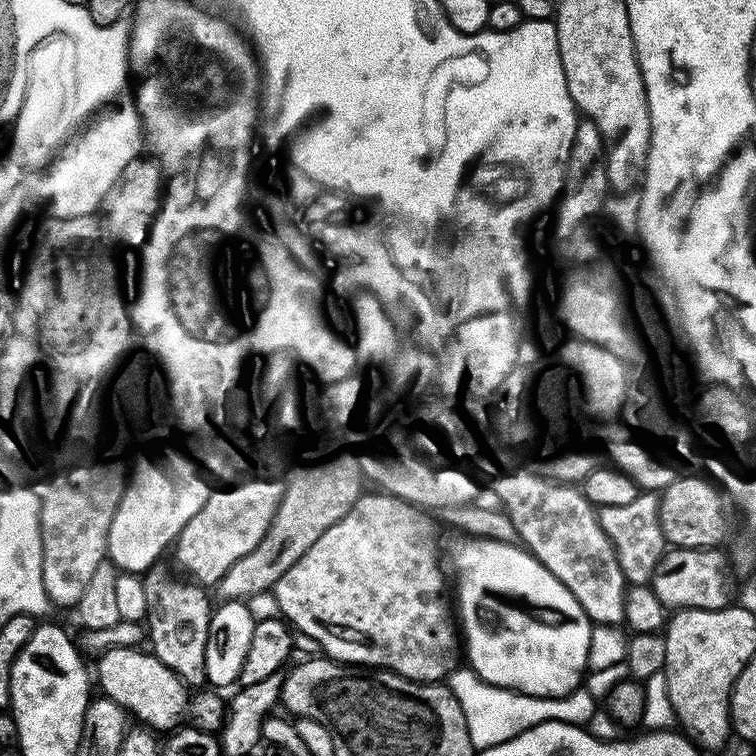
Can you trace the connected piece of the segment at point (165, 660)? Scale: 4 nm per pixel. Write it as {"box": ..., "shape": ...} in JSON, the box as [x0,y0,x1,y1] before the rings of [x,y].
{"box":[142,571,213,685],"shape":[[[149,571],[143,577],[145,580],[142,581],[148,603],[146,640],[152,643],[150,651],[153,656],[158,657],[162,666],[168,666],[170,670],[174,670],[174,674],[178,674],[185,684],[203,685],[206,638],[213,605],[208,604],[208,596],[199,583],[183,584],[180,580],[171,580],[164,572],[156,571]]]}

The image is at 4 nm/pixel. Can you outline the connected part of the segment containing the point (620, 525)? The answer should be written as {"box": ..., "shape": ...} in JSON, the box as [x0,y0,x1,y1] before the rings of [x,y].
{"box":[598,494,666,586],"shape":[[[638,494],[627,506],[606,506],[599,509],[598,523],[616,552],[618,566],[624,571],[629,585],[644,586],[649,583],[657,561],[666,550],[666,543],[659,526],[657,497],[652,494]]]}

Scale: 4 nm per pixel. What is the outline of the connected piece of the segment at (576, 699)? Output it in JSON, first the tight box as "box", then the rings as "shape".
{"box":[446,666,598,749],"shape":[[[460,666],[447,677],[446,683],[452,689],[454,698],[466,714],[466,726],[470,730],[470,742],[473,749],[493,748],[527,728],[538,726],[547,720],[557,720],[563,724],[587,725],[588,720],[598,711],[596,700],[584,686],[575,688],[566,696],[549,698],[547,696],[526,696],[523,692],[513,692],[511,688],[499,688],[481,680],[471,667]]]}

